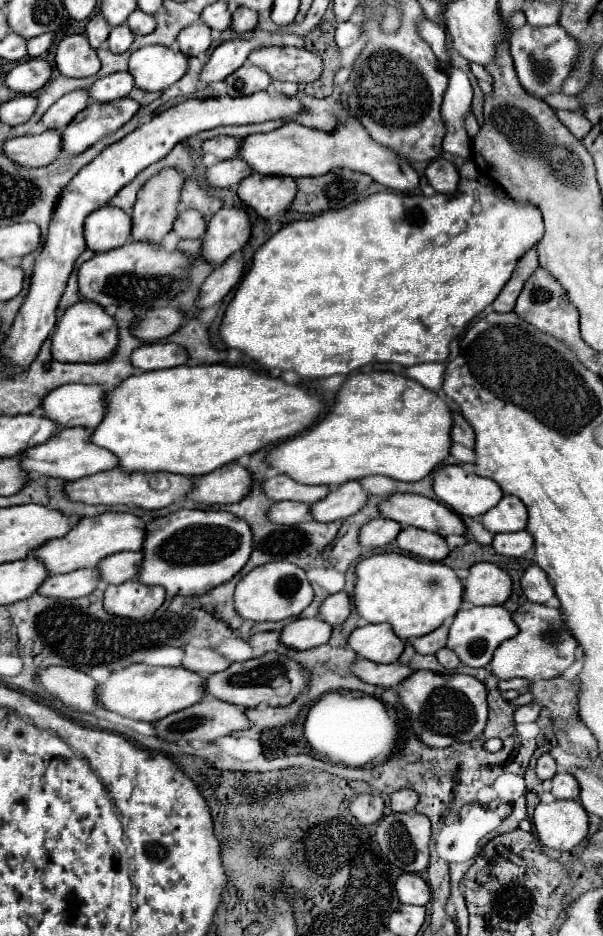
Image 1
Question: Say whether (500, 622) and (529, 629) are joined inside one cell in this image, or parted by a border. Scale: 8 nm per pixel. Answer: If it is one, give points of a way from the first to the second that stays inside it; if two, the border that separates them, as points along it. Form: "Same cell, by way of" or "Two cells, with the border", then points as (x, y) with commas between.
Two cells, with the border (503, 643), (504, 640), (512, 639), (512, 636), (516, 636), (519, 632), (518, 625), (512, 618), (512, 613)

